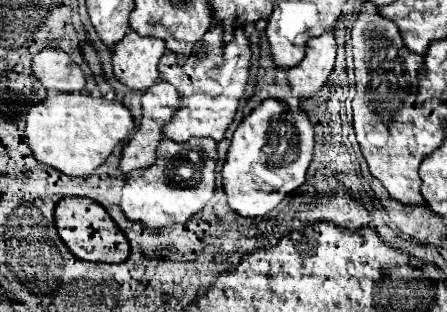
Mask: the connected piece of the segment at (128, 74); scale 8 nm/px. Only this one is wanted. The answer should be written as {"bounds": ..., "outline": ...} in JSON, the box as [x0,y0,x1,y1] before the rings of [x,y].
{"bounds":[112,32,164,92],"outline":[[[128,32],[128,36],[124,36],[124,40],[120,40],[120,44],[116,44],[112,50],[114,76],[128,88],[146,92],[160,80],[156,66],[164,52],[164,40],[156,40],[152,36],[144,38],[136,36],[136,32]]]}

